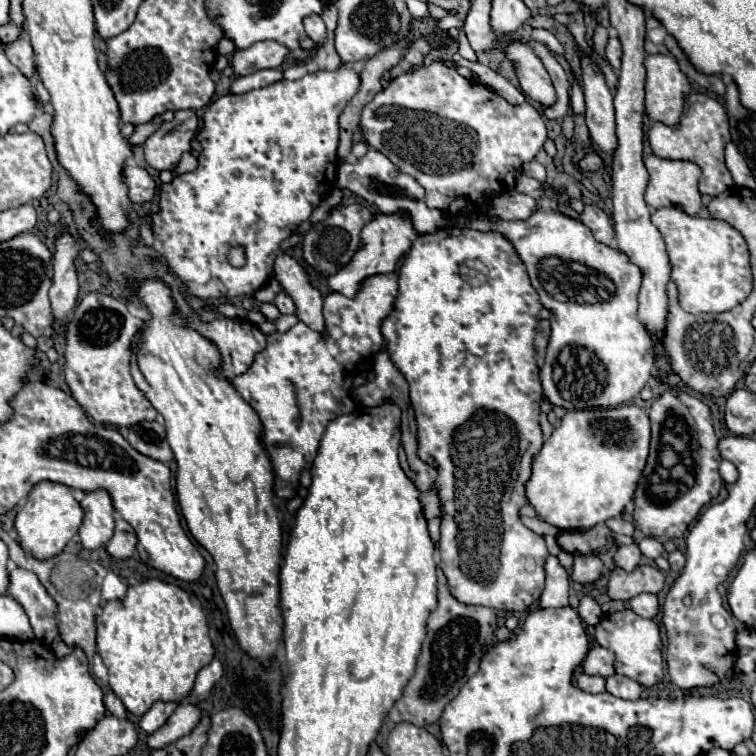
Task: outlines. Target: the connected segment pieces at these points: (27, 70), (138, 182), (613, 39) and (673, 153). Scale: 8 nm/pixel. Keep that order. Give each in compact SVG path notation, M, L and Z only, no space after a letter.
M17 38L15 42L9 42L9 44L1 44L7 58L27 76L31 78L33 76L33 48L29 44L27 38Z
M129 158L125 164L123 164L123 180L127 182L127 188L129 188L129 200L131 202L151 202L155 198L155 180L147 174L147 170L139 168L133 158Z
M615 34L609 36L607 48L605 48L605 58L611 64L611 68L617 72L619 66L621 66L621 42L619 42L619 38Z
M693 92L683 108L681 122L677 126L665 126L661 122L655 122L649 130L649 144L655 156L659 158L669 158L669 160L689 160L695 162L701 168L701 178L699 178L699 192L709 194L709 196L719 196L723 190L729 190L735 186L731 172L725 166L725 146L731 142L729 134L729 124L727 124L727 114L723 106L713 100L707 94Z

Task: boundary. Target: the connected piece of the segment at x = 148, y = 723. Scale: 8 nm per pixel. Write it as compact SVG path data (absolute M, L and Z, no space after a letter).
M155 702L151 710L141 718L139 728L147 734L153 734L157 728L161 728L167 722L167 718L175 712L175 708L177 708L175 702Z

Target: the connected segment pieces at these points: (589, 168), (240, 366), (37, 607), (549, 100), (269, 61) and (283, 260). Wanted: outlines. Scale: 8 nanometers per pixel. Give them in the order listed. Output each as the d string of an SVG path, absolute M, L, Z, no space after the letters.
M587 154L579 160L579 168L585 170L585 172L595 172L595 170L601 170L603 162L601 162L601 156L599 154Z
M215 318L211 322L187 322L187 326L217 346L221 354L217 374L225 378L243 374L253 362L255 354L265 348L265 334L249 320Z
M15 568L13 572L9 572L7 594L17 600L27 612L35 638L39 638L43 644L51 644L59 636L55 602L33 572L25 568Z
M511 40L505 46L505 50L507 50L507 58L515 66L515 74L519 78L521 90L543 106L553 104L555 102L555 90L553 90L551 78L549 78L545 66L541 64L541 60L529 48L529 44Z
M273 40L257 42L247 50L235 50L231 58L231 68L235 76L253 74L263 68L279 68L285 60L285 54L287 50Z
M279 254L279 258L275 260L275 278L277 282L281 284L281 288L293 298L297 310L295 310L295 316L305 322L309 328L313 330L323 330L323 314L321 314L321 304L323 304L323 294L311 284L311 278L309 278L309 272L289 254Z

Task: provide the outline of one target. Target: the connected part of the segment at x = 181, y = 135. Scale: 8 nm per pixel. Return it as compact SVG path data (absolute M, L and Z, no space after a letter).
M183 110L181 118L179 118L179 112L175 116L177 116L175 118L177 124L173 124L173 130L169 130L165 134L155 132L143 144L145 160L155 170L175 168L179 162L179 156L183 152L191 150L191 140L199 128L197 114L191 110Z

